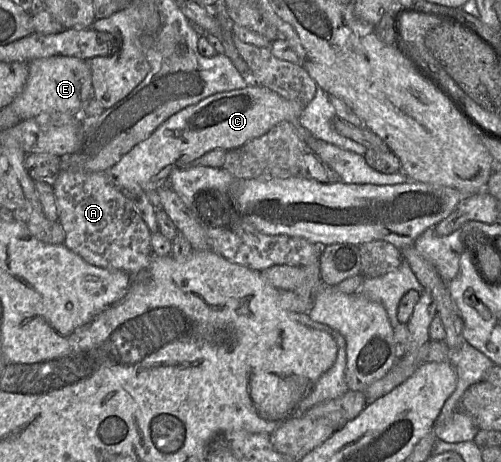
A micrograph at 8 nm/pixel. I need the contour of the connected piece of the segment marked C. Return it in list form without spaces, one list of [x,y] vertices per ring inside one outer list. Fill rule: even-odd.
[[[251,83],[242,89],[210,95],[169,117],[147,139],[123,155],[106,171],[106,175],[121,190],[141,189],[145,193],[153,193],[167,186],[168,178],[177,166],[212,150],[238,148],[264,135],[281,121],[296,121],[304,108],[298,102]]]

